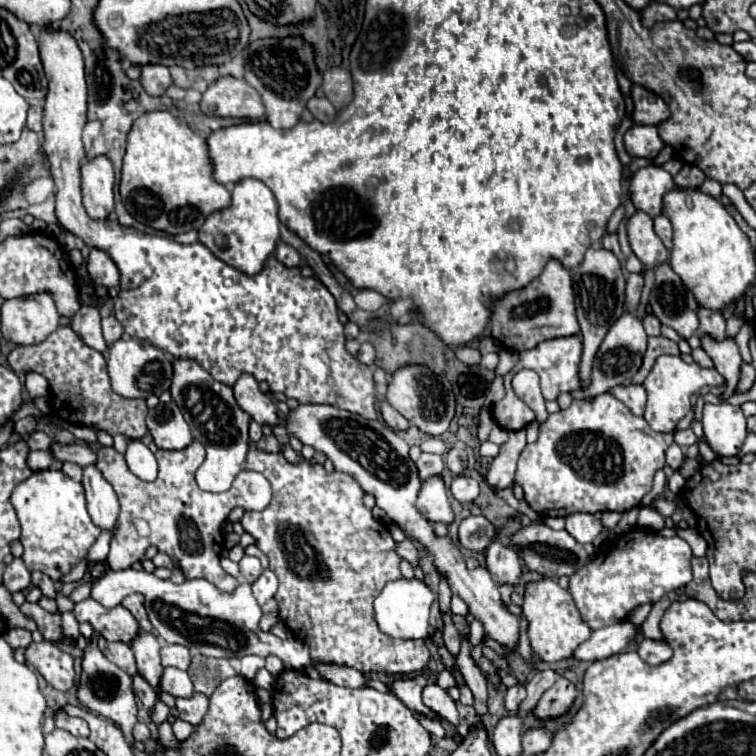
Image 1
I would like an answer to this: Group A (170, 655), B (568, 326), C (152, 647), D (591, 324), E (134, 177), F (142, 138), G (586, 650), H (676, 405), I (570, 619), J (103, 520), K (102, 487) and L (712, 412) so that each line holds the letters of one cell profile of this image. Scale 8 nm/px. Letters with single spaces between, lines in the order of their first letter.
A
B
C
D
E F
G
H
I
J K
L

